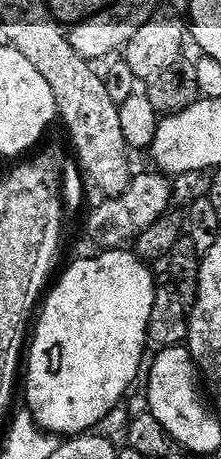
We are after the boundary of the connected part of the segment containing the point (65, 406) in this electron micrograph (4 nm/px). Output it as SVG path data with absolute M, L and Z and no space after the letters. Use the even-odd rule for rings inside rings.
M127 248L105 250L96 255L96 258L83 258L73 263L60 276L59 283L50 287L51 295L49 290L38 311L25 354L26 409L40 430L56 436L78 436L92 431L120 405L119 401L134 384L139 369L141 374L145 366L143 350L148 349L147 325L157 289L157 281L151 275L152 267Z

